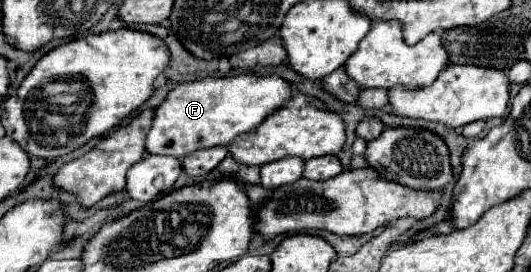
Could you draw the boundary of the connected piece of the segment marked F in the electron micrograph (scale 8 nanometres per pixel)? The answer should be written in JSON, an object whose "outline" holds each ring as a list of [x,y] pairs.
{"outline":[[[251,71],[181,83],[155,109],[153,125],[147,133],[147,153],[183,159],[199,149],[229,145],[237,135],[255,129],[273,111],[279,111],[293,93],[295,89],[287,79],[279,75],[257,75]]]}

